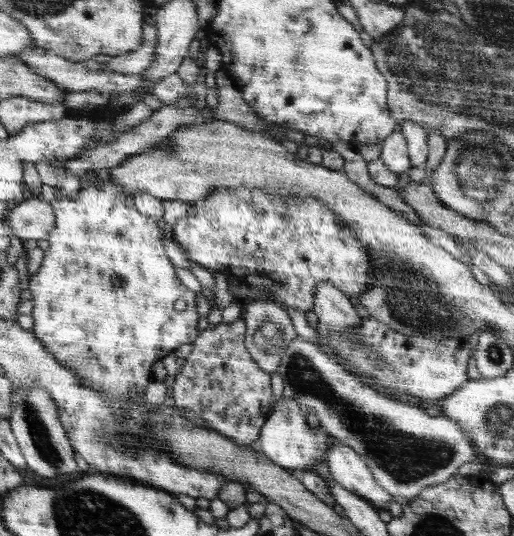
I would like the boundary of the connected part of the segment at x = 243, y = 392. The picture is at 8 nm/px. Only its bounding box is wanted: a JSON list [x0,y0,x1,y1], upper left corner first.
[172,317,272,446]

